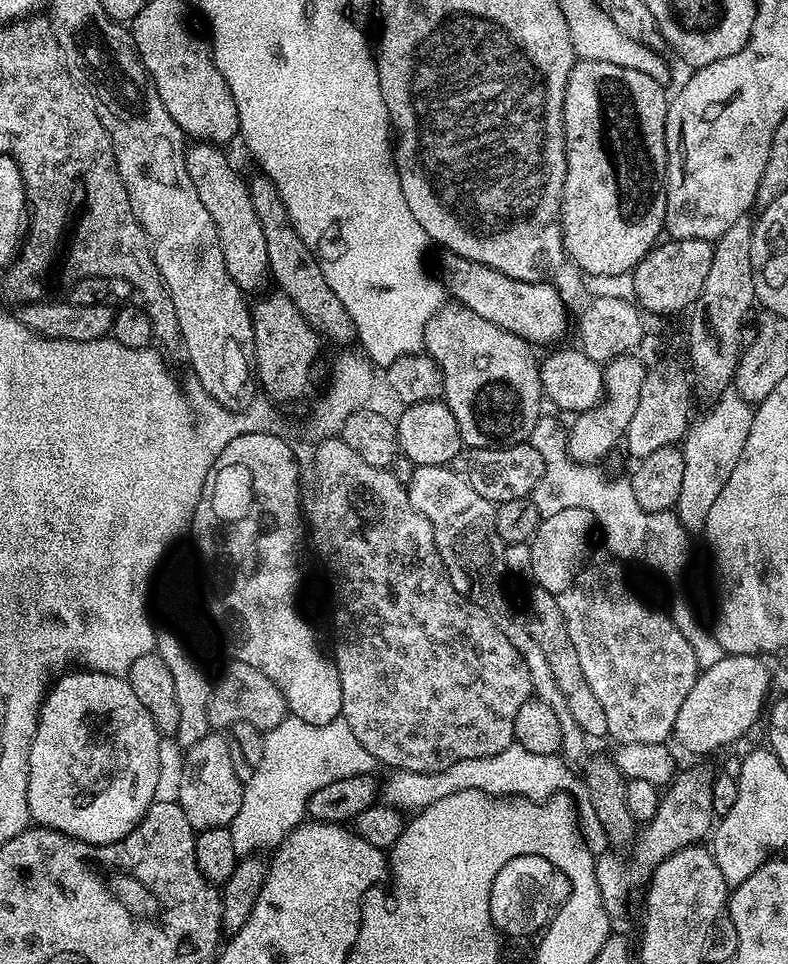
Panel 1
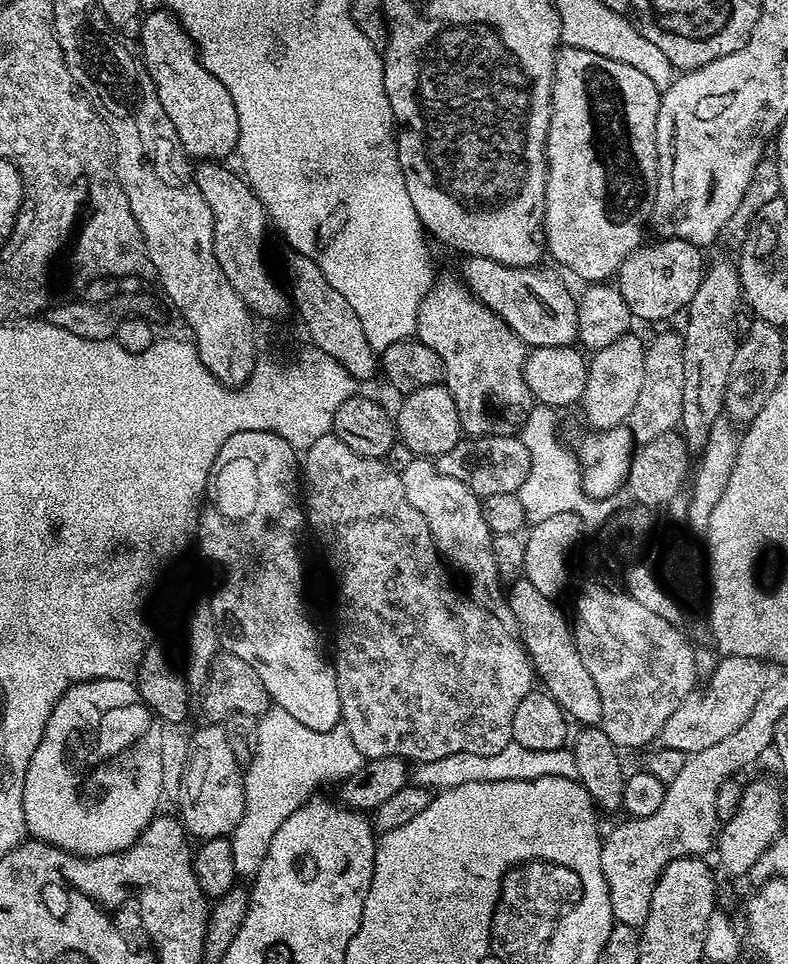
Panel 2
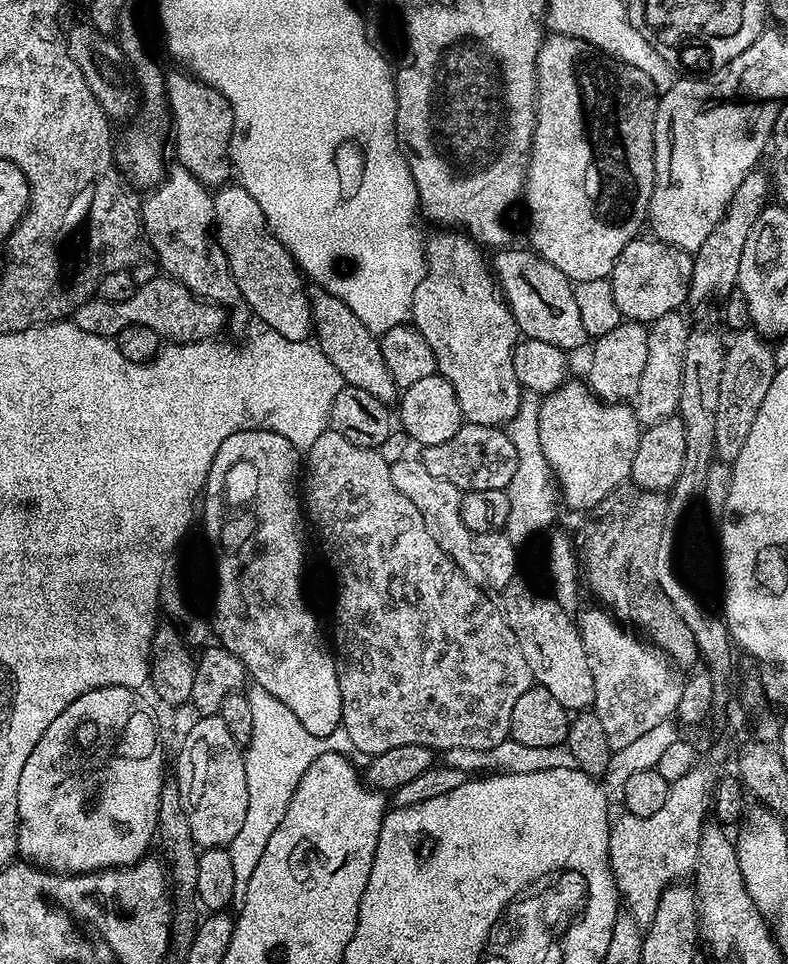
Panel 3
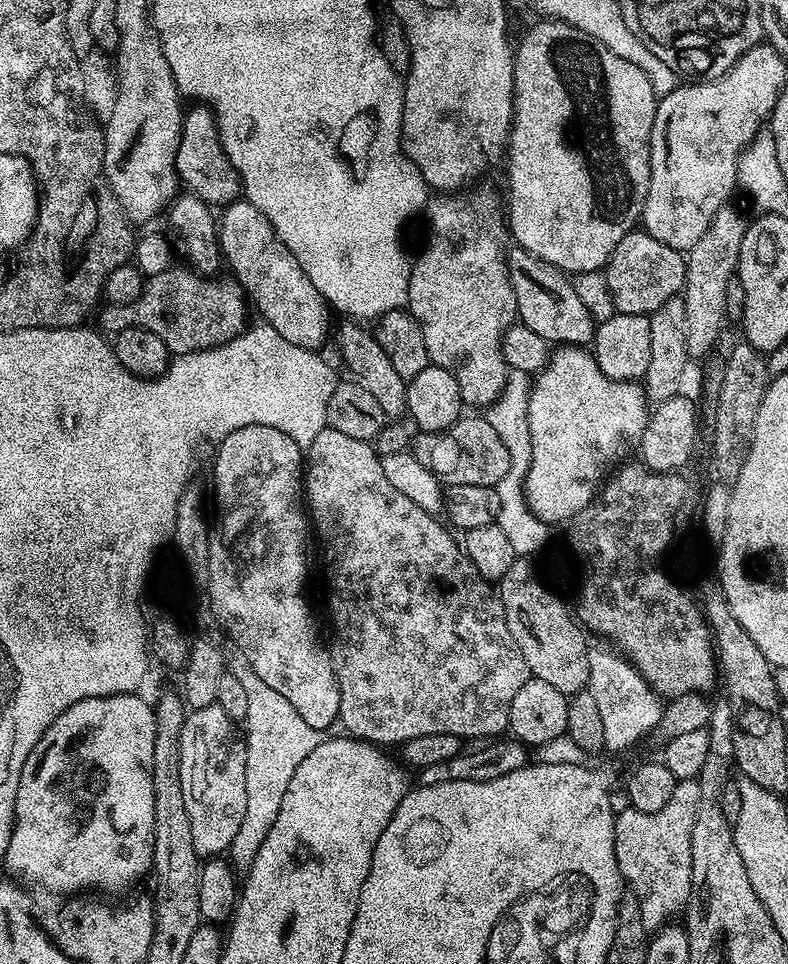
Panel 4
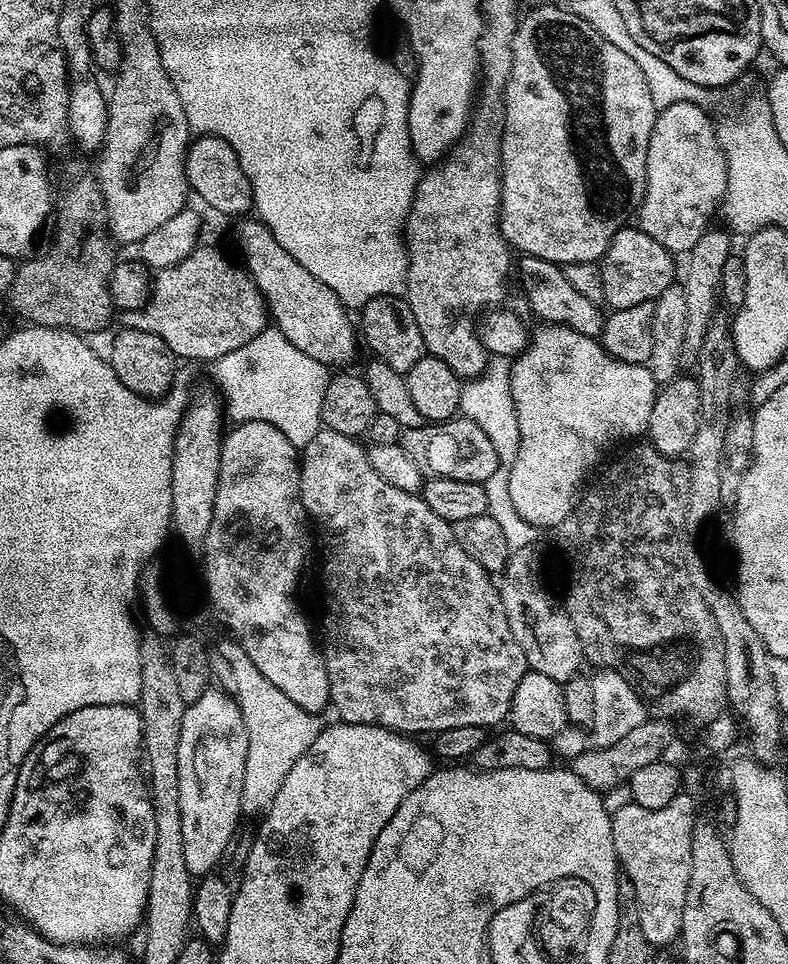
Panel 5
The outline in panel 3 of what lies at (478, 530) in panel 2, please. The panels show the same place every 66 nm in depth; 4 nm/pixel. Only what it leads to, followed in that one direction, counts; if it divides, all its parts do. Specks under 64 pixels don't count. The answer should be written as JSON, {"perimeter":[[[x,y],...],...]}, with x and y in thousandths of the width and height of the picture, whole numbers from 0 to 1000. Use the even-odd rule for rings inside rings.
{"perimeter":[[[537,476],[515,477],[496,481],[495,496],[500,496],[500,504],[530,525],[546,554],[551,554],[551,562],[574,581],[584,586],[584,590],[595,595],[603,594],[607,589],[607,577],[602,572],[602,553],[598,552],[586,539],[586,511],[576,504],[576,500],[566,500],[562,496],[549,496],[541,489]]]}

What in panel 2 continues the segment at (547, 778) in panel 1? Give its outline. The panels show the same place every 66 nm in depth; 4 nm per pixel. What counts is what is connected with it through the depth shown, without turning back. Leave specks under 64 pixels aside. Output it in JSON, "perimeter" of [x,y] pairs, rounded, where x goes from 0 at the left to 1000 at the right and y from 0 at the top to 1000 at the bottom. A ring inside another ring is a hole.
{"perimeter":[[[651,771],[632,778],[632,782],[571,782],[571,786],[556,786],[551,790],[533,793],[529,798],[525,801],[527,812],[534,817],[548,820],[586,815],[591,811],[676,809],[689,805],[717,805],[728,809],[734,803],[728,782],[720,775],[708,778],[668,778]]]}

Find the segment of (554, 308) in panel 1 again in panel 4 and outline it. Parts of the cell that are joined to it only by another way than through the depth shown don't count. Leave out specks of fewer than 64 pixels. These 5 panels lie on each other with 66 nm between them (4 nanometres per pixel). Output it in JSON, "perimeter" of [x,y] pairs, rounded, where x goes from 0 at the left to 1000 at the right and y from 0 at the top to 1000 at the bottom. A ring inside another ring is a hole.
{"perimeter":[[[655,255],[643,262],[645,283],[647,284],[647,297],[652,297],[652,309],[655,310],[655,327],[659,335],[666,336],[678,346],[688,346],[688,351],[701,359],[746,359],[756,352],[756,337],[759,333],[744,322],[744,316],[734,310],[725,289],[711,279],[698,276],[698,272],[688,272],[683,267],[666,261],[664,257]]]}

